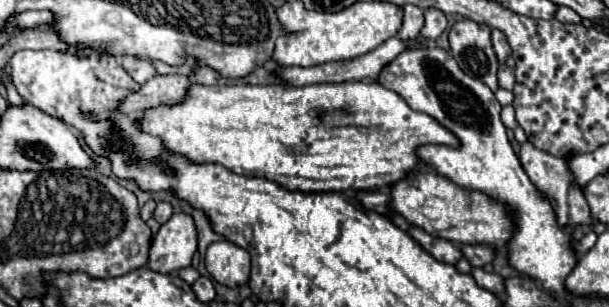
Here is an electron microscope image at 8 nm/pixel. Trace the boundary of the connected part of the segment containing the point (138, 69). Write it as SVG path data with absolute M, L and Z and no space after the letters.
M123 56L121 66L131 74L131 78L137 84L143 84L143 82L147 82L147 80L151 80L155 76L155 68L153 68L153 64L149 60L139 60L139 58L133 58L133 56Z

